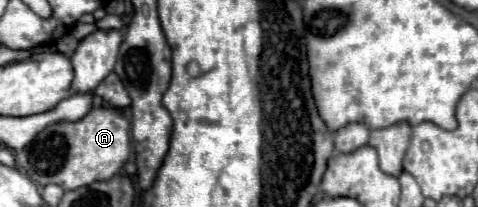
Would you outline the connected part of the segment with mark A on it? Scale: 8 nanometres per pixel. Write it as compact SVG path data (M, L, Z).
M92 109L88 117L76 123L54 123L44 129L30 145L16 151L16 165L38 185L60 185L62 189L78 189L94 181L106 181L116 175L130 155L130 123L118 109Z

